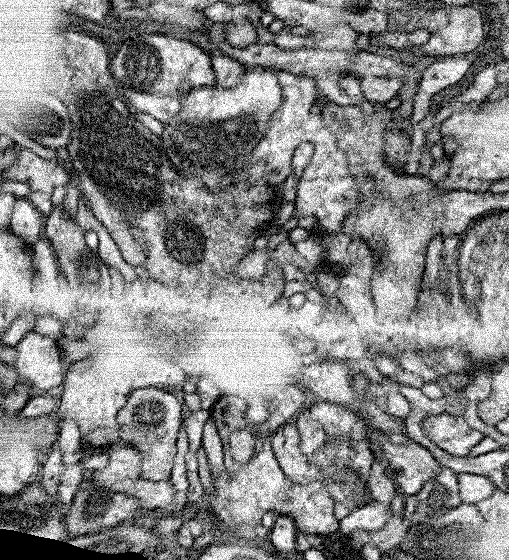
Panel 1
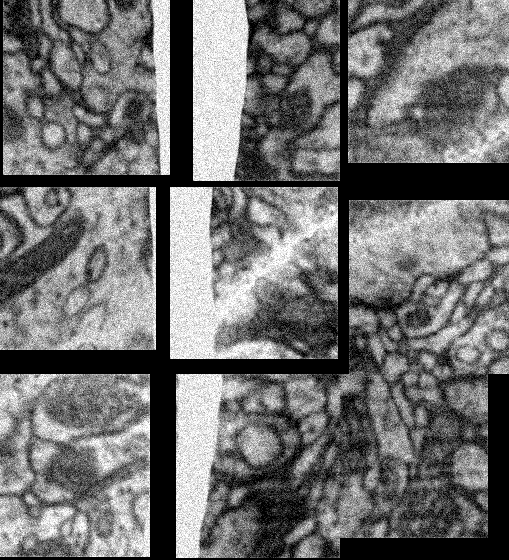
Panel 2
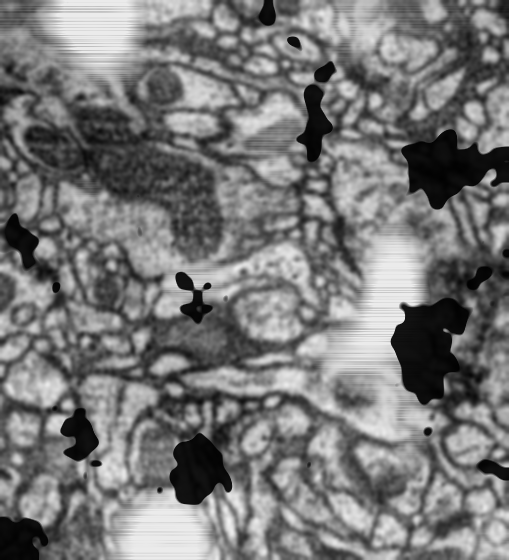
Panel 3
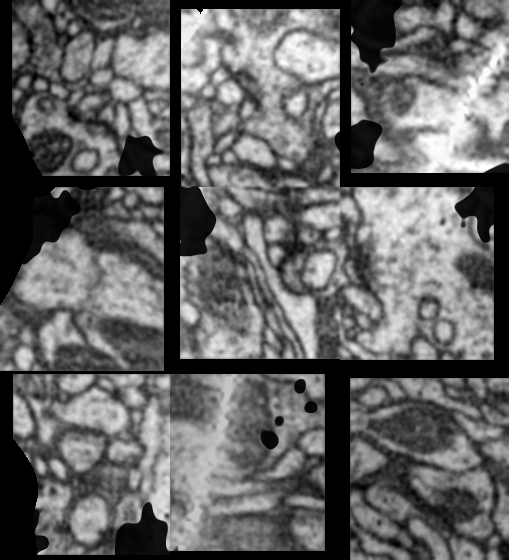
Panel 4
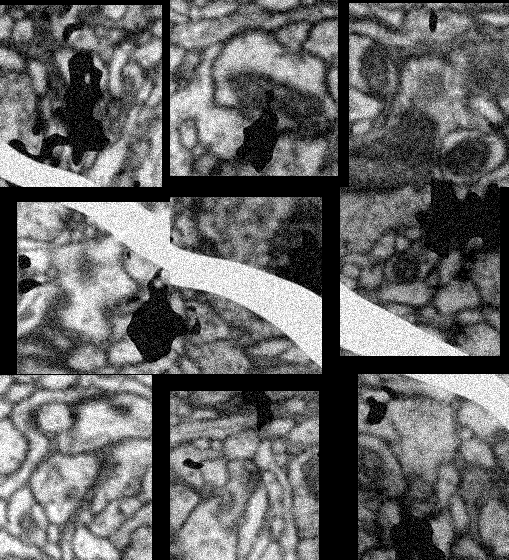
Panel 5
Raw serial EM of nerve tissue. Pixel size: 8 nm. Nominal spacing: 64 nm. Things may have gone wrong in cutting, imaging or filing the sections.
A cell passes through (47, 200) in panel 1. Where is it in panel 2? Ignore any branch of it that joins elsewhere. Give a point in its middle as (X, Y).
(480, 272)

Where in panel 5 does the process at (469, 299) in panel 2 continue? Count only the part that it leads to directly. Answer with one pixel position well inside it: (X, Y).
(450, 266)

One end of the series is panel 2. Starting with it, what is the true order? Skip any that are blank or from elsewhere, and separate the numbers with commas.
2, 4, 3, 5, 1

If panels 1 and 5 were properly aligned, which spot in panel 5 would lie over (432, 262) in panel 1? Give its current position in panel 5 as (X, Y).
(48, 298)

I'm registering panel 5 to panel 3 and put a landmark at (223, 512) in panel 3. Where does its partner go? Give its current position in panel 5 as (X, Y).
(251, 535)

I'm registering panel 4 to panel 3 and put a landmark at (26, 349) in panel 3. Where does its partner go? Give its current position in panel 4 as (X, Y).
(91, 382)

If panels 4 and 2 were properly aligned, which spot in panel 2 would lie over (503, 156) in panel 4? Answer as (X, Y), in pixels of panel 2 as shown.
(303, 145)

